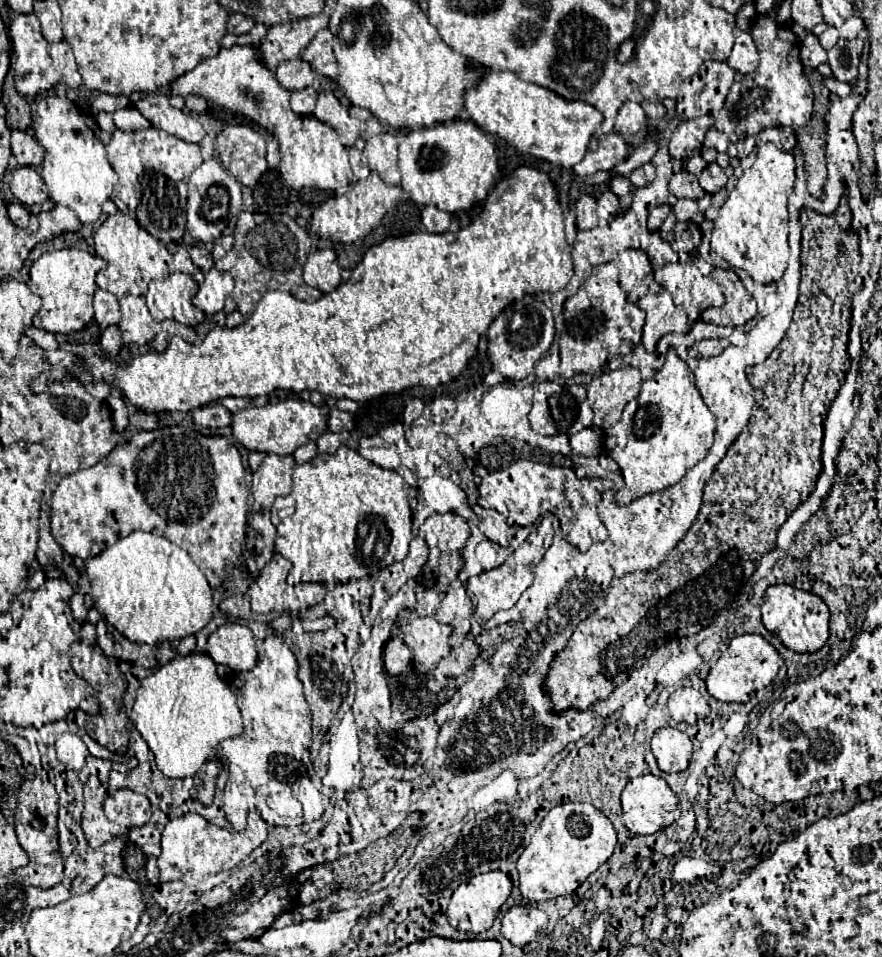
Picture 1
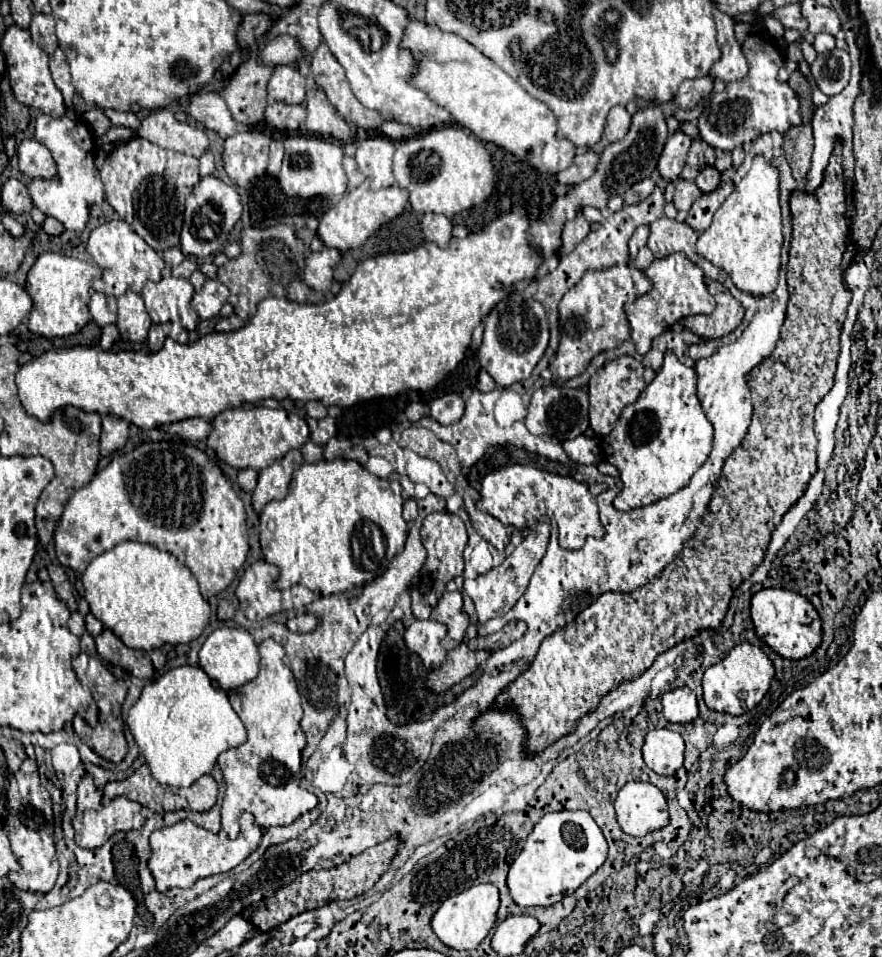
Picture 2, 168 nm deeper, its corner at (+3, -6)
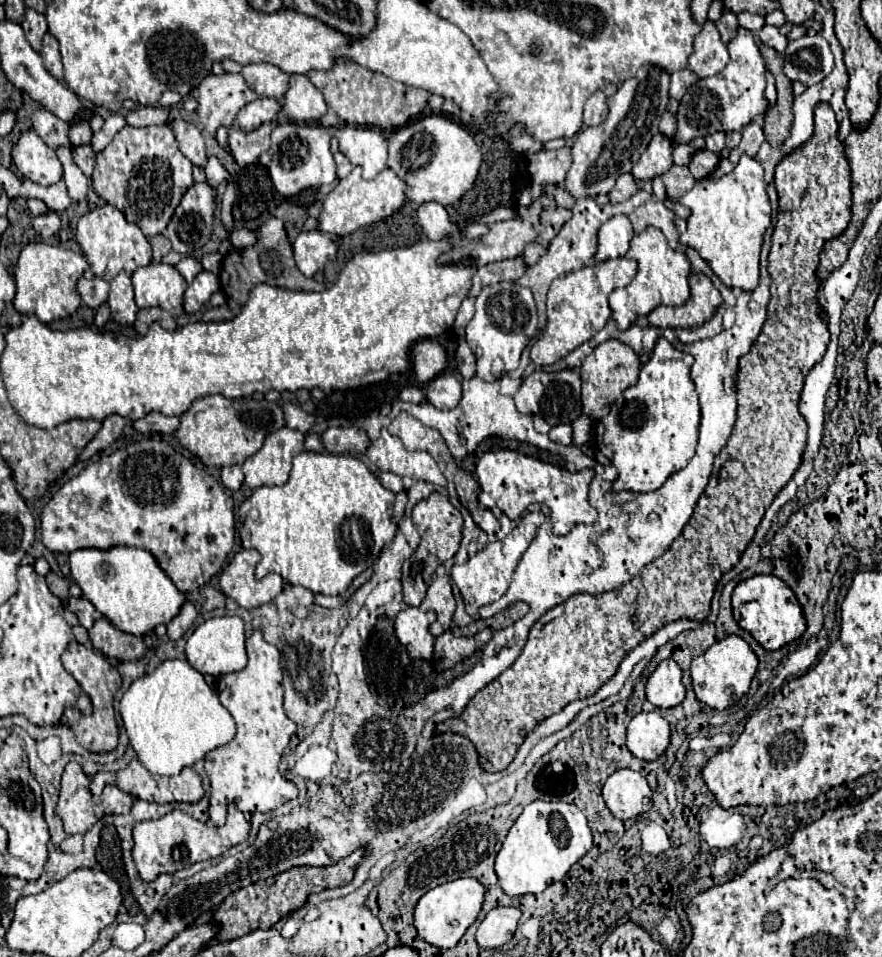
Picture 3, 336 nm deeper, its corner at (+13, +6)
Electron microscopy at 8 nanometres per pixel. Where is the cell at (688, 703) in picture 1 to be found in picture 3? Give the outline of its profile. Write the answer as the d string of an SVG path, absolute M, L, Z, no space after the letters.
M665 659L649 675L645 683L647 701L657 709L669 709L685 699L685 687L681 683L681 669L673 659Z

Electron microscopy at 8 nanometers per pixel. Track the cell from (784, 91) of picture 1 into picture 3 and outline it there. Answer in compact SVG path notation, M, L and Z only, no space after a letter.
M743 27L737 29L735 39L727 43L731 61L727 67L707 79L699 79L687 93L683 95L677 117L677 133L673 135L673 143L689 143L695 137L707 137L715 131L741 131L747 123L751 123L757 115L767 111L767 101L763 97L765 91L765 61L759 53L755 35Z

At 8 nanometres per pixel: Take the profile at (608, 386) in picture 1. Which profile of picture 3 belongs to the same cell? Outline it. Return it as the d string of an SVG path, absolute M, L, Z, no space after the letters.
M607 339L605 343L597 345L579 369L581 381L583 381L583 393L581 393L583 413L595 421L605 417L609 413L611 405L619 397L623 397L625 389L635 385L635 381L639 377L639 367L641 367L639 355L629 345L625 345L617 339Z

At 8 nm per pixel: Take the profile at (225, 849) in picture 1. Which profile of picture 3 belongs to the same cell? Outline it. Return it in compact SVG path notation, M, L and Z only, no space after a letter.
M235 803L229 805L227 823L223 827L201 823L201 821L181 813L181 811L171 811L161 819L141 821L141 823L133 825L133 841L135 841L133 861L137 865L141 879L153 881L161 873L175 873L175 871L185 869L197 861L221 857L233 845L247 841L249 829L251 829L249 823L245 821L243 813L235 807Z

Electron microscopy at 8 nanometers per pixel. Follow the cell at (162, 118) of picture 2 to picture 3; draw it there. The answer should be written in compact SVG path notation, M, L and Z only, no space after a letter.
M171 121L171 127L175 131L175 137L179 141L181 153L197 167L205 167L207 155L205 155L205 143L201 137L201 131L187 121Z

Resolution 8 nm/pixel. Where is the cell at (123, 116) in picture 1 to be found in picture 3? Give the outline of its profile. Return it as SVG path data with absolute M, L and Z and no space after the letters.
M83 121L79 125L71 125L69 129L69 141L71 141L71 147L79 147L79 145L89 145L91 143L91 127L89 127L89 121Z

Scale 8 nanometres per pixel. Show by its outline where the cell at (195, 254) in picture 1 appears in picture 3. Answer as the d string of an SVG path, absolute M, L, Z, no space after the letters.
M211 253L211 255L205 255L205 257L201 259L203 269L205 269L205 271L211 271L211 273L219 273L221 261L223 261L223 255L221 255L221 253Z

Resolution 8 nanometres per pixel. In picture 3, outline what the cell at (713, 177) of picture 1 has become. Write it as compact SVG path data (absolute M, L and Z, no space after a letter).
M703 149L703 151L697 151L693 155L693 159L689 163L689 171L693 173L695 179L705 179L715 171L717 163L719 163L719 153Z

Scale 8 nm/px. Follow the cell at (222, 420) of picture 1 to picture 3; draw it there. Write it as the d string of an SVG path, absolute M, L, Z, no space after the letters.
M149 413L147 417L139 419L133 423L133 429L143 435L153 435L153 433L175 433L179 427L179 417L167 417L161 413Z

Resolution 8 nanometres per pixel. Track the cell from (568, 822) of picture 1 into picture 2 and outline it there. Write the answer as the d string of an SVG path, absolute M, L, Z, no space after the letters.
M557 811L547 813L535 825L519 857L513 861L507 877L507 887L519 907L553 905L565 895L575 893L605 861L607 841L587 811Z

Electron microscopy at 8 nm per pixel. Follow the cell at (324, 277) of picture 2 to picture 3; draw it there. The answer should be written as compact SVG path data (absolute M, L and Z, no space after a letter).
M303 231L293 243L295 263L305 277L313 277L337 255L337 239L331 233Z

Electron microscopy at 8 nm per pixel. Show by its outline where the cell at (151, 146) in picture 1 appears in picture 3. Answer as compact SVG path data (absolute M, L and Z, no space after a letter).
M165 123L165 125L149 125L149 127L131 127L125 125L115 139L97 153L97 163L95 163L95 171L93 171L93 191L105 199L109 205L115 205L117 209L121 209L127 217L129 223L135 223L141 227L141 231L145 233L145 237L153 237L163 233L163 229L167 227L169 219L175 213L175 207L179 205L181 197L185 195L185 191L195 183L193 175L191 175L191 161L179 151L177 139L173 135L173 129Z

